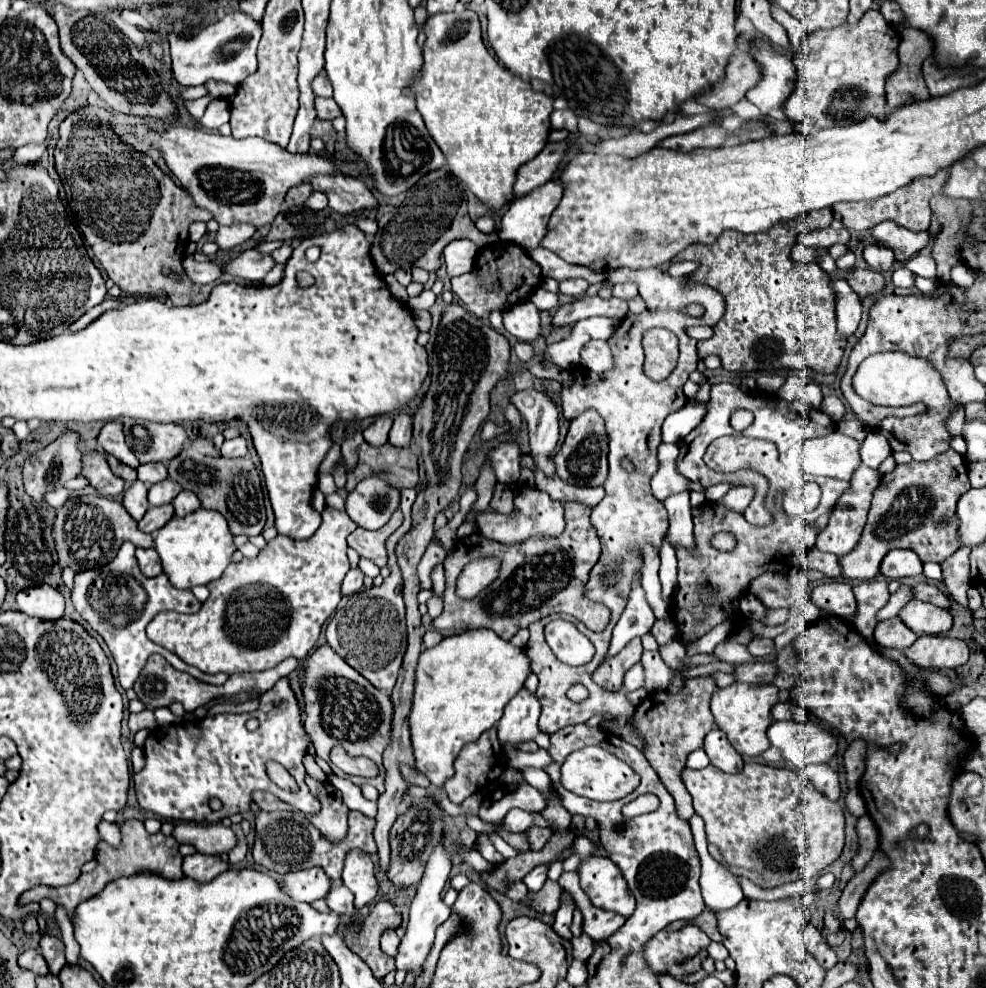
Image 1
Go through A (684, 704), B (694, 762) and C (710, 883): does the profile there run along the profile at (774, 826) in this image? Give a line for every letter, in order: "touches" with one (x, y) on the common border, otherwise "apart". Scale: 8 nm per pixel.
A: touches (687, 790)
B: touches (697, 768)
C: touches (709, 851)

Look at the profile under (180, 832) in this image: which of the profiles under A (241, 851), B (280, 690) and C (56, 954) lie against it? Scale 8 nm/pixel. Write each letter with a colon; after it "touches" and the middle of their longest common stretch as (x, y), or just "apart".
A: touches (237, 839)
B: touches (198, 823)
C: apart

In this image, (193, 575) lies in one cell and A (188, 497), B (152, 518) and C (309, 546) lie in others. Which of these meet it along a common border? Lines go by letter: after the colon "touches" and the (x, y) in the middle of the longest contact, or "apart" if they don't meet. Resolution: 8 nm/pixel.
A: touches (187, 514)
B: touches (163, 525)
C: touches (221, 575)

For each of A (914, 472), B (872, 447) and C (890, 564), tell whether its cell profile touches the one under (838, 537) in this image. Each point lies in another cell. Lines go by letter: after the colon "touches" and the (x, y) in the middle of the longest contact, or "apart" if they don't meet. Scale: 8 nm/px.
A: touches (867, 517)
B: touches (869, 466)
C: apart

